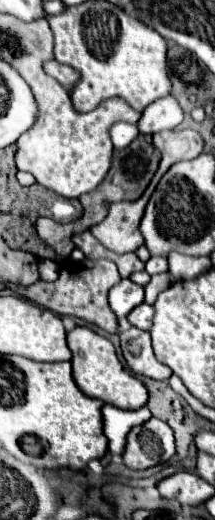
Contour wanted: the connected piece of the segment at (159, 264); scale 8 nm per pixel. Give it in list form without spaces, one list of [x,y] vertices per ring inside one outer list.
[[[152,257],[148,263],[146,263],[146,271],[150,275],[156,275],[156,273],[166,273],[168,271],[168,261],[164,257]]]

